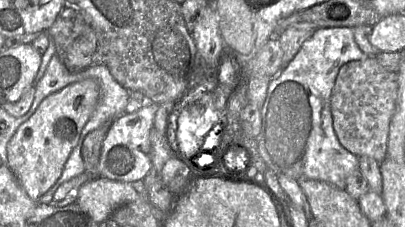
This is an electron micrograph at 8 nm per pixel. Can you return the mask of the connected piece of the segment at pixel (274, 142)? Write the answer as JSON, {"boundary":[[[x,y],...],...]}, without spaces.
{"boundary":[[[349,27],[320,28],[304,42],[293,60],[272,78],[262,107],[262,126],[258,137],[258,148],[267,167],[277,175],[294,179],[306,177],[345,189],[348,177],[357,171],[359,157],[347,150],[338,139],[333,127],[331,94],[340,68],[368,56],[360,49]]]}

